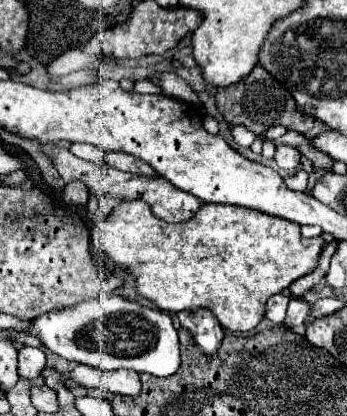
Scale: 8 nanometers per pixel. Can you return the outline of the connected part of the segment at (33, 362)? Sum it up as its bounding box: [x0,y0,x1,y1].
[19,347,45,379]

